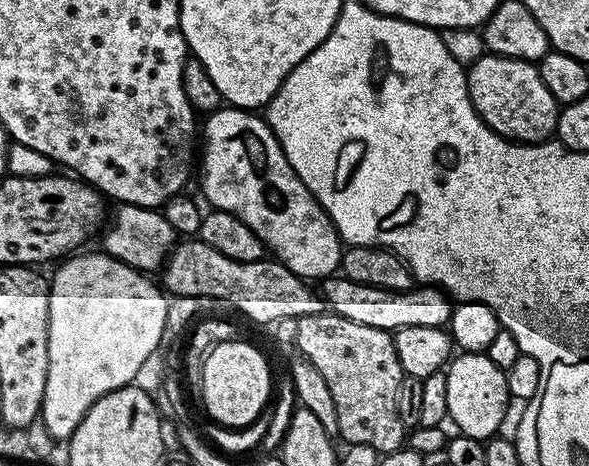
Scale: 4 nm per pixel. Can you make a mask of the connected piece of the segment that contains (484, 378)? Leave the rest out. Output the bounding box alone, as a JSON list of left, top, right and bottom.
[446,353,510,440]

